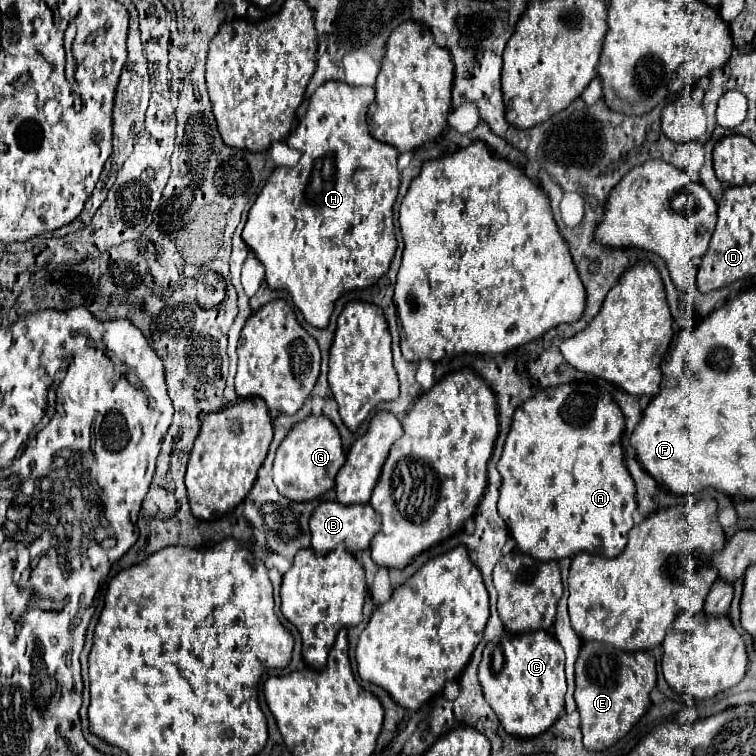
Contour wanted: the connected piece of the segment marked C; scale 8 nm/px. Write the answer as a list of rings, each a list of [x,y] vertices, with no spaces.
[[[544,630],[522,634],[508,632],[486,644],[478,666],[478,680],[486,702],[508,734],[538,736],[556,722],[564,708],[566,680],[562,646]]]

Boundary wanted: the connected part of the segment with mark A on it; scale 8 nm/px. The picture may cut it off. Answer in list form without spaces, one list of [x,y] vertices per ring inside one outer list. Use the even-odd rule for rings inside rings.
[[[588,382],[540,390],[516,408],[498,462],[498,472],[502,476],[498,512],[508,524],[518,550],[544,562],[562,560],[576,552],[592,552],[606,558],[616,558],[622,552],[628,544],[628,532],[634,526],[632,514],[636,510],[634,480],[624,466],[622,432],[624,416],[614,398]]]

